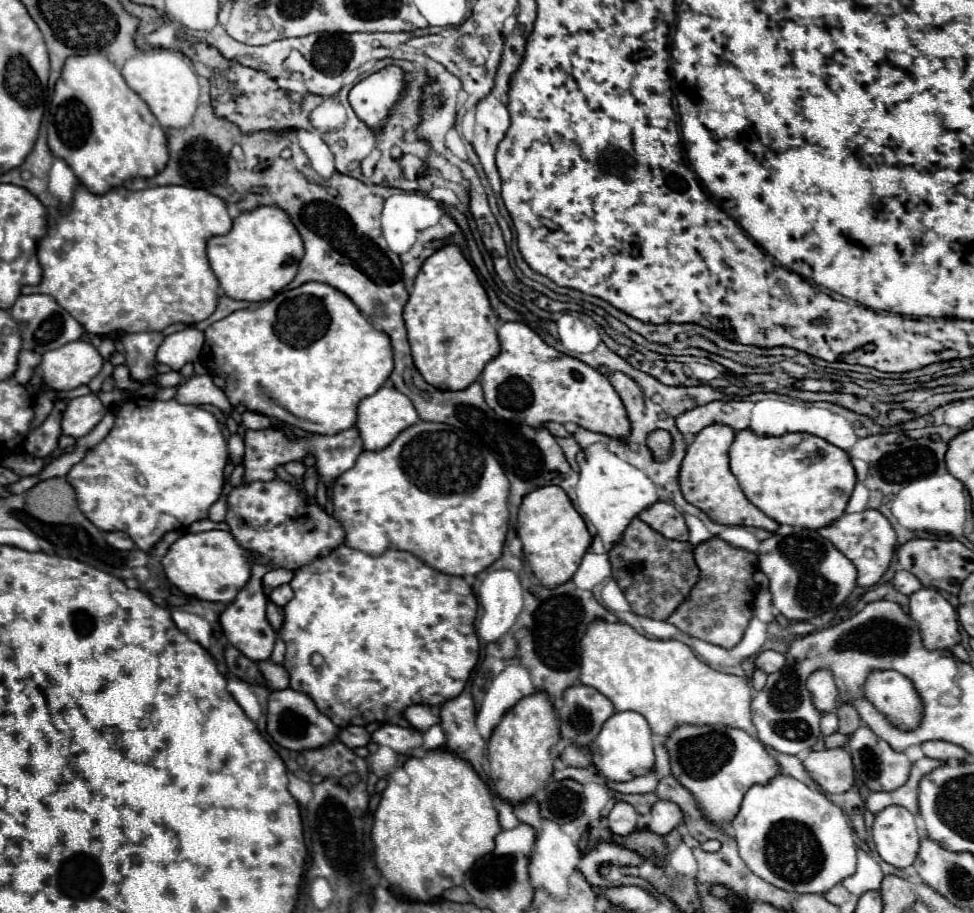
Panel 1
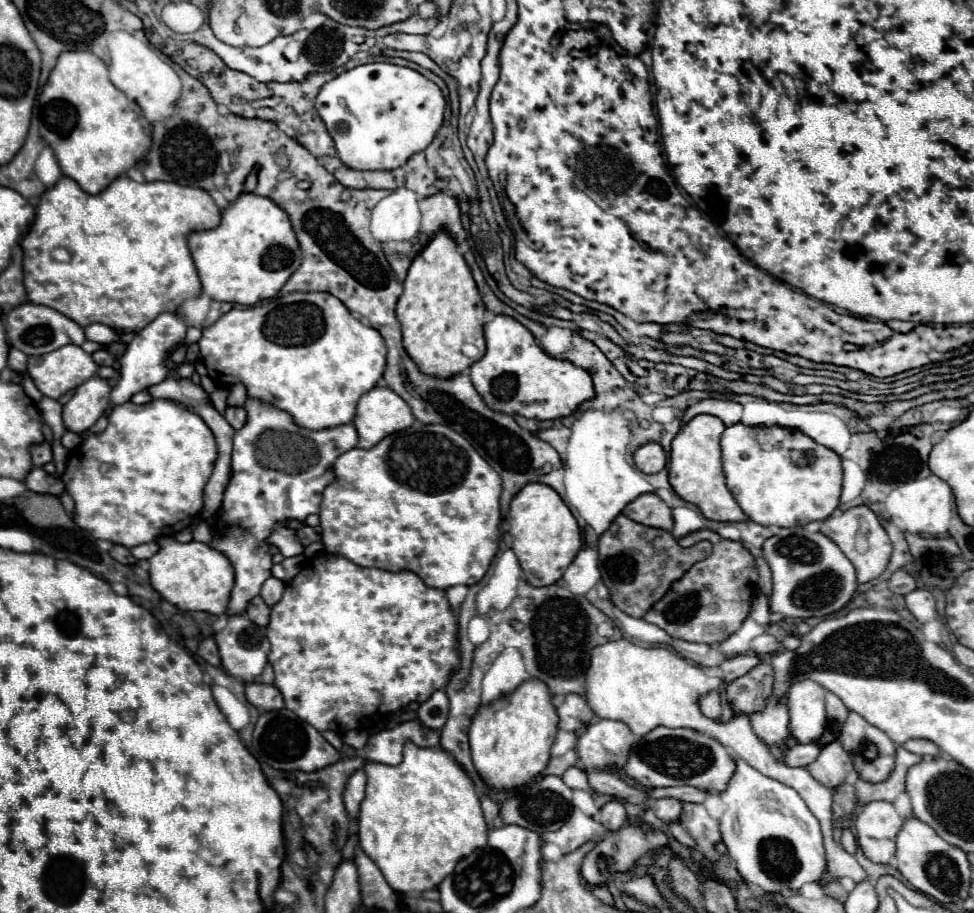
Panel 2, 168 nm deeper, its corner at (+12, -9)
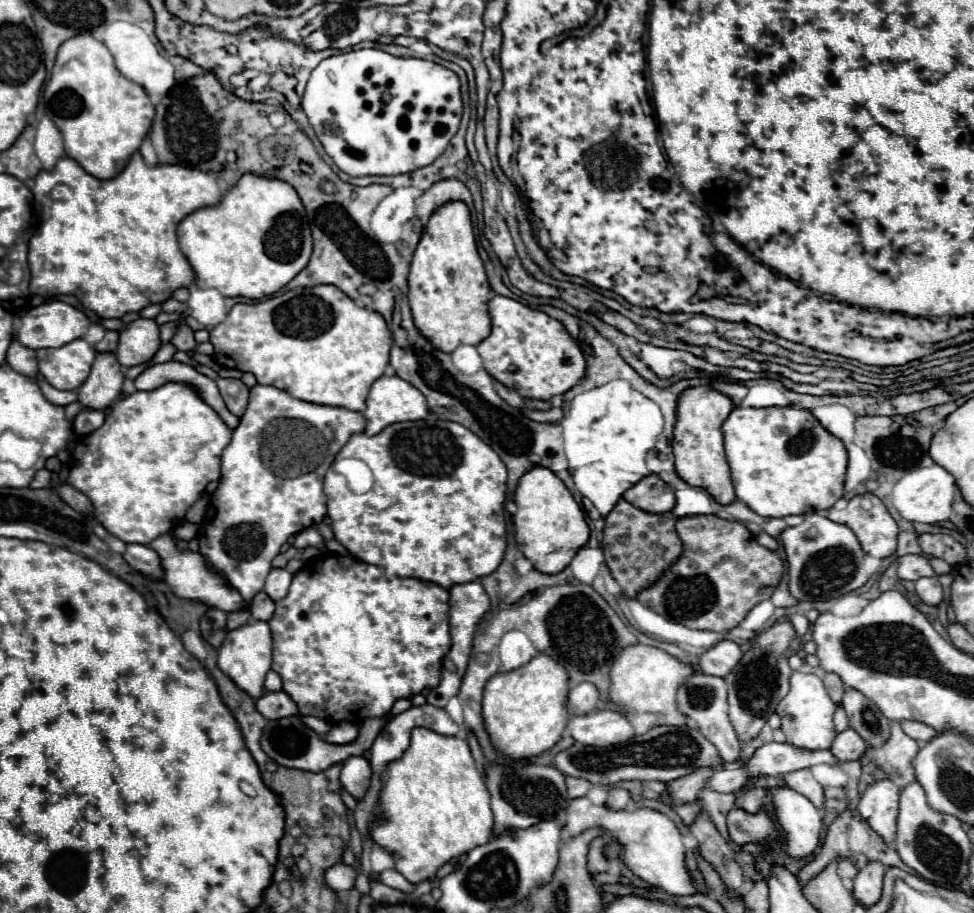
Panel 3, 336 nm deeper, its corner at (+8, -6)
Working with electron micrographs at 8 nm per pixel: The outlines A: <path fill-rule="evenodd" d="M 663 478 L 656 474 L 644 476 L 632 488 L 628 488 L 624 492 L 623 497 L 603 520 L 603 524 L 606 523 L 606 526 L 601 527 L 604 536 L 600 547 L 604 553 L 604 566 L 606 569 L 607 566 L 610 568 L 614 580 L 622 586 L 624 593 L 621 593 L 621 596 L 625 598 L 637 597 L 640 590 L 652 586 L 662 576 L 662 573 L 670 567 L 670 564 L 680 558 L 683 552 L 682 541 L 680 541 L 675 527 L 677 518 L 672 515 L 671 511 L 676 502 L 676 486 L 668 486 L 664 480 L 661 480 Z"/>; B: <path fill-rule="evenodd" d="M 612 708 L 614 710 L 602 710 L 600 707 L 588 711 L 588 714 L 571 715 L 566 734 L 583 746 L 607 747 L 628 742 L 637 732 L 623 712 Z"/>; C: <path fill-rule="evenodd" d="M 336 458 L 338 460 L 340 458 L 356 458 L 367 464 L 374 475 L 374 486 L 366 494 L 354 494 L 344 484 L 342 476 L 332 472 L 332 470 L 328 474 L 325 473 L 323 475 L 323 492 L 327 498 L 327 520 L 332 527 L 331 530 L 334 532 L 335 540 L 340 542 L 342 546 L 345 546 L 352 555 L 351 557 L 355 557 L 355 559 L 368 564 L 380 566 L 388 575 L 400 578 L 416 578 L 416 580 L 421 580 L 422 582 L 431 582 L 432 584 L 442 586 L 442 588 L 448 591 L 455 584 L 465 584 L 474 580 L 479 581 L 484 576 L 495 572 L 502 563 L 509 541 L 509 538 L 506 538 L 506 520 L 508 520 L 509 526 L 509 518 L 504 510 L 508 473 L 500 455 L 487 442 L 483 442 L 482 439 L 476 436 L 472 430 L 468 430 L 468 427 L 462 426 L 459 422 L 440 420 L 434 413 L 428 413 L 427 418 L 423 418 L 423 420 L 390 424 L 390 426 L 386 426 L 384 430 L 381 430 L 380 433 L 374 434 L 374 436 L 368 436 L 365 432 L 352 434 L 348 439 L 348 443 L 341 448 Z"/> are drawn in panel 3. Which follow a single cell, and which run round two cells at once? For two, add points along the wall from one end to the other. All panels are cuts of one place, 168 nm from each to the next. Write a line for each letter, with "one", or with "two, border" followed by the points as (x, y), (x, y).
A: two, border (623, 496), (633, 505), (652, 513), (670, 511)
B: one
C: one

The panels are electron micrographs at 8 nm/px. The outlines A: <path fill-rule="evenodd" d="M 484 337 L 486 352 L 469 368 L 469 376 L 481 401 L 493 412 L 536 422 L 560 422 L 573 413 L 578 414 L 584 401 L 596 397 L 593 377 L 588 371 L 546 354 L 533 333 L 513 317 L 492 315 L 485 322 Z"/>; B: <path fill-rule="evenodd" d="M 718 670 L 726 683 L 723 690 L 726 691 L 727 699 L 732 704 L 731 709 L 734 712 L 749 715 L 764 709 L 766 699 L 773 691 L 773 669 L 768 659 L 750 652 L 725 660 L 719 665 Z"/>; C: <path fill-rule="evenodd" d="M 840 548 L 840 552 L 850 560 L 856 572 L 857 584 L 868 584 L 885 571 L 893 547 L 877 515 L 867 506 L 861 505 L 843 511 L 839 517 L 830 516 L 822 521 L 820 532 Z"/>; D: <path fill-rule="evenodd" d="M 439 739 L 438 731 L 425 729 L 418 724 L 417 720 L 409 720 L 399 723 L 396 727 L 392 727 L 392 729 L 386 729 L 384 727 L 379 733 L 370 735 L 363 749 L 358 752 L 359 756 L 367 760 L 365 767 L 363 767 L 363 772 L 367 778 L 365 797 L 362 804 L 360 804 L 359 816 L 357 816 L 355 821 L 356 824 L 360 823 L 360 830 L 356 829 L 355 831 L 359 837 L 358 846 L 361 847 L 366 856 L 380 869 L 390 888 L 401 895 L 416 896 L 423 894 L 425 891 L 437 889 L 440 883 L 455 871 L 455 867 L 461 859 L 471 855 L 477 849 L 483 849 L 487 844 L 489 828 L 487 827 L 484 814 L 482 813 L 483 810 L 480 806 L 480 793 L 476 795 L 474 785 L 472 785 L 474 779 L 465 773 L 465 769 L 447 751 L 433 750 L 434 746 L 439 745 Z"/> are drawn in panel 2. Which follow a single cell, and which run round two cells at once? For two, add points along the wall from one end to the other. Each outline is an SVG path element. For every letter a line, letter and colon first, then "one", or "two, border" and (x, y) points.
A: one
B: two, border (763, 658), (750, 671), (726, 683)
C: one
D: two, border (432, 748), (417, 746), (409, 741), (402, 749), (402, 760), (398, 764), (367, 761)

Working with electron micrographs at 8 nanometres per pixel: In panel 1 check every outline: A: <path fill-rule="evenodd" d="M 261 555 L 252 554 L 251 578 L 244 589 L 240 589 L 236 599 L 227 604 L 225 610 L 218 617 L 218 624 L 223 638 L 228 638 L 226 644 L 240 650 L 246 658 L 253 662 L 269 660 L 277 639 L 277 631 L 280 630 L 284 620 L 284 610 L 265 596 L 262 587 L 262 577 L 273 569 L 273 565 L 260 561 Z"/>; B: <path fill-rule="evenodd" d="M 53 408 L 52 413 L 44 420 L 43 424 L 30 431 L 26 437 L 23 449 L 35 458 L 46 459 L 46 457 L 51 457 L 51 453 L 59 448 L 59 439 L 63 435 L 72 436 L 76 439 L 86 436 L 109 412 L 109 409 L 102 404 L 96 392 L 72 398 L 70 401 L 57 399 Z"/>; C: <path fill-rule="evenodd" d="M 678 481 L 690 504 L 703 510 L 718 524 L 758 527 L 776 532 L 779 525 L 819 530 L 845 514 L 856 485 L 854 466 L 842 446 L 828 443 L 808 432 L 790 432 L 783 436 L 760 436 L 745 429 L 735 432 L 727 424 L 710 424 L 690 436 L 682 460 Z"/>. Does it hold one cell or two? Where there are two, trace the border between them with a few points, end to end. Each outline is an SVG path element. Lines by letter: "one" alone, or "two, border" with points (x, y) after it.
A: two, border (268, 598), (266, 600), (265, 615), (267, 622), (276, 631)
B: two, border (67, 401), (60, 417), (60, 430), (63, 434)
C: two, border (735, 432), (728, 449), (730, 471), (737, 480), (741, 491), (778, 525)

